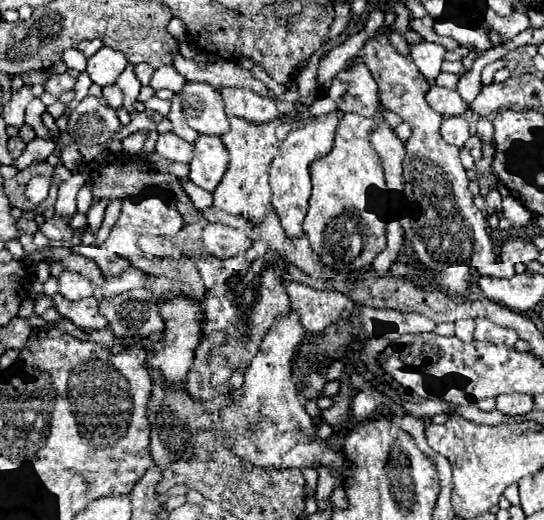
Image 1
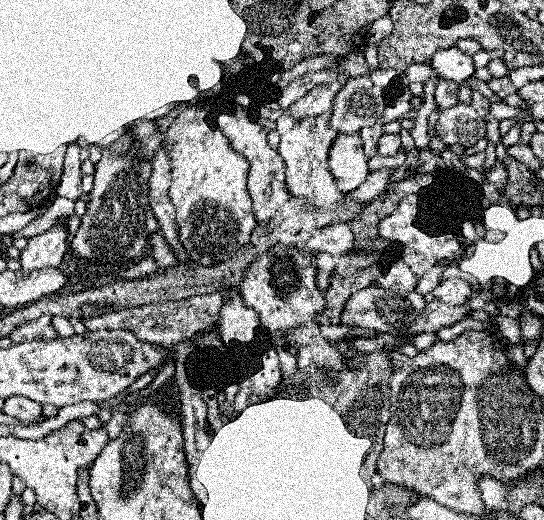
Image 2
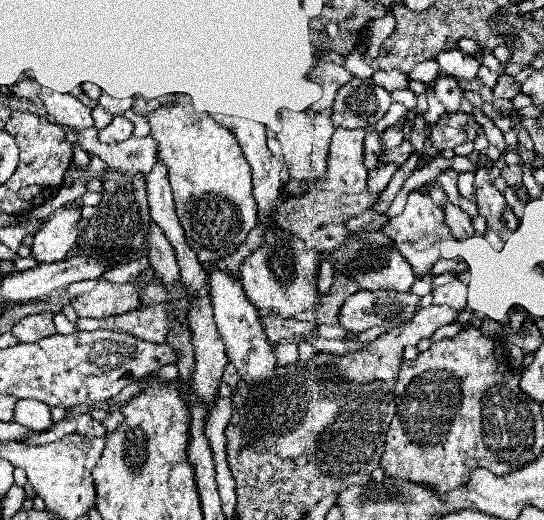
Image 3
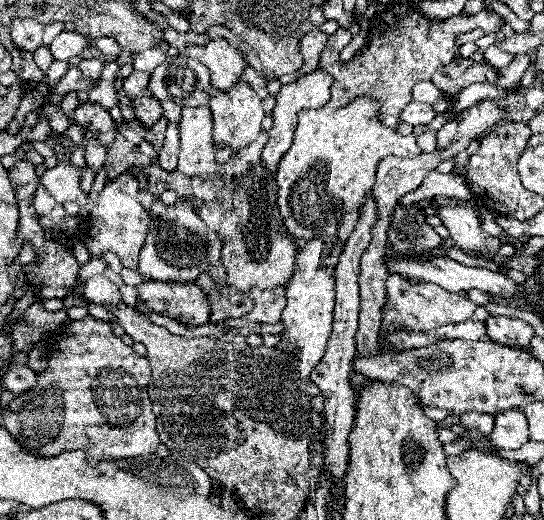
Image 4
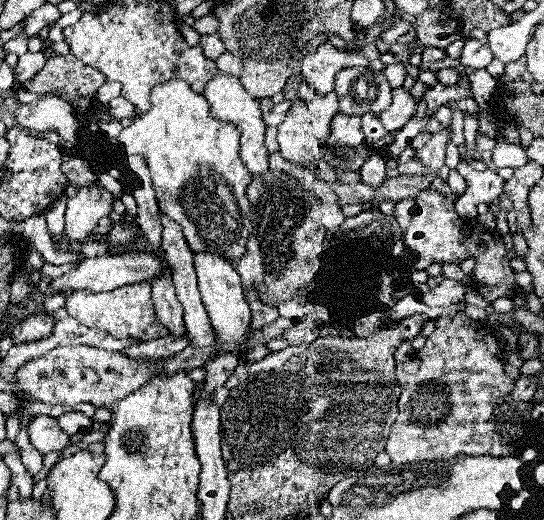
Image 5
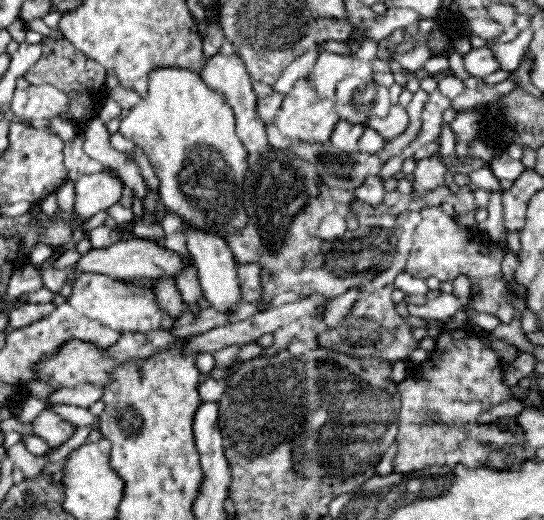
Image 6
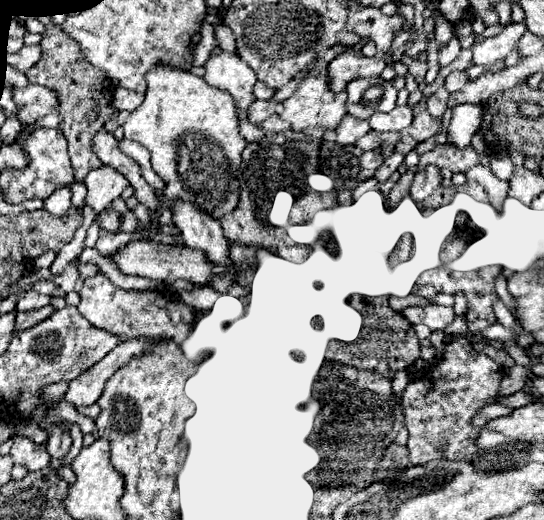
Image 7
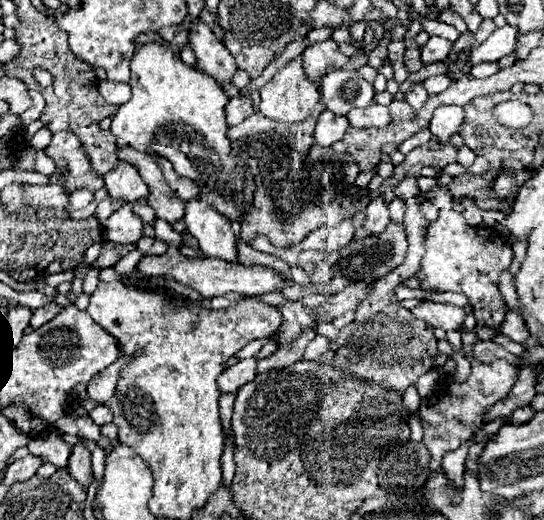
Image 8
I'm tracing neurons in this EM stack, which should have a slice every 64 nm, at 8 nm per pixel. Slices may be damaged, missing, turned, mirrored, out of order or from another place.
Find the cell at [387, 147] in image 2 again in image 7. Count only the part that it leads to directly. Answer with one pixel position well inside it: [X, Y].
[400, 118]

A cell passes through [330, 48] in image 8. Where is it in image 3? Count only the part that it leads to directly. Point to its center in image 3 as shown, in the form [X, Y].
[330, 78]

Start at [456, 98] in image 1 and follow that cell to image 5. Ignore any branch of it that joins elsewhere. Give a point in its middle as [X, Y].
[120, 108]

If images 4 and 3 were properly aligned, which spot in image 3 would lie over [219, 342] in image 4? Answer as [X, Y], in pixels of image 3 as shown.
[325, 350]

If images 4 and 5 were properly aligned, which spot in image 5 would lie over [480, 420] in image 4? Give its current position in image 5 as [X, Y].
[69, 420]

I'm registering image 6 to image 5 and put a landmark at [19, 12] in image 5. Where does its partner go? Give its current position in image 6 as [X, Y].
[19, 1]

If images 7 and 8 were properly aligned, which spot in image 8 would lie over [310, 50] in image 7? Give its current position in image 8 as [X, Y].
[283, 39]

